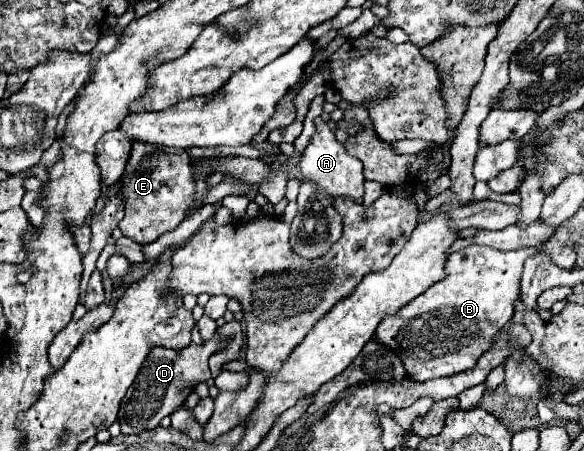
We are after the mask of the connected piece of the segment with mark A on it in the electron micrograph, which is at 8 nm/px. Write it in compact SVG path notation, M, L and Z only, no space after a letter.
M316 117L314 125L316 125L316 133L314 133L310 145L306 147L306 151L300 157L302 175L308 181L312 181L314 185L318 185L330 197L344 197L344 199L354 199L354 201L362 199L366 179L364 179L364 173L362 173L360 159L346 153L344 145L336 141L334 133L330 131L330 127L326 125L326 121L322 117Z

